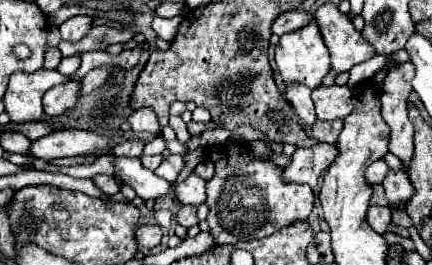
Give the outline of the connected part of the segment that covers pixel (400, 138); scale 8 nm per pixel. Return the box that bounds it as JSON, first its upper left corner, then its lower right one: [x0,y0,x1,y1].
[382,62,414,170]

